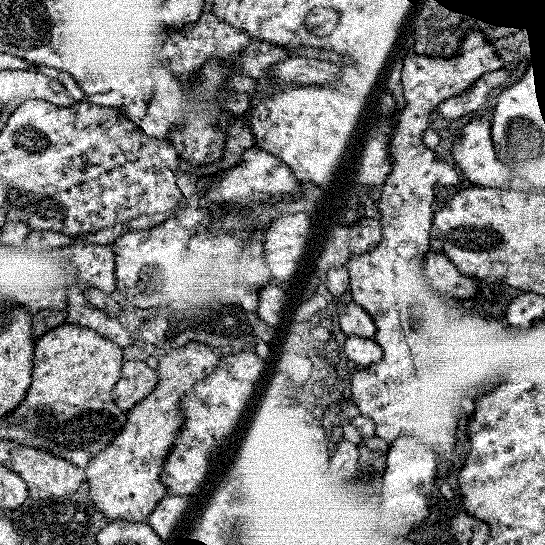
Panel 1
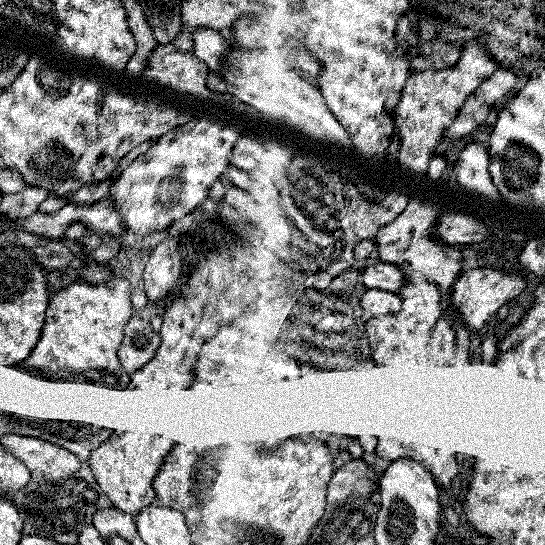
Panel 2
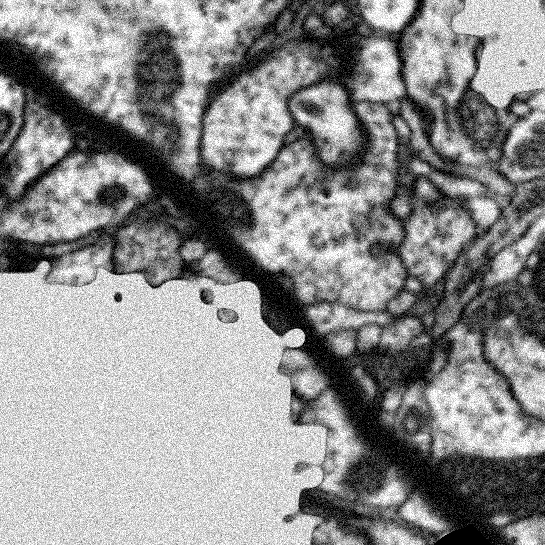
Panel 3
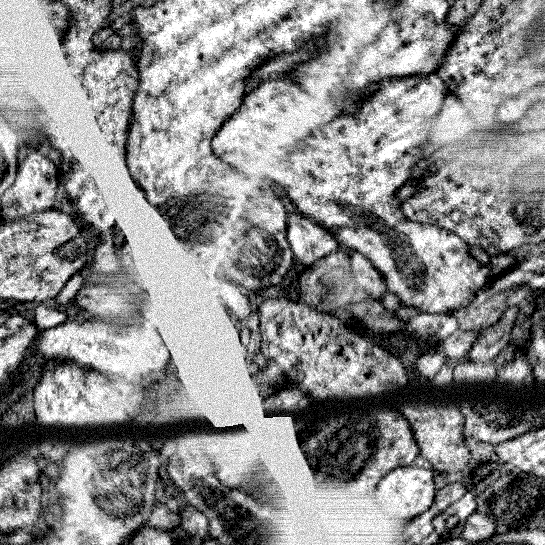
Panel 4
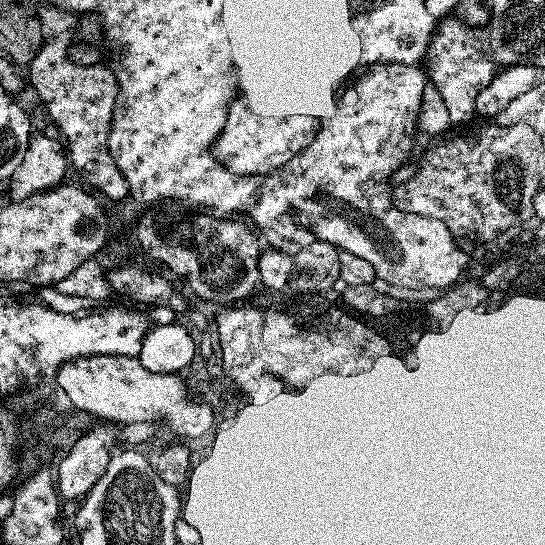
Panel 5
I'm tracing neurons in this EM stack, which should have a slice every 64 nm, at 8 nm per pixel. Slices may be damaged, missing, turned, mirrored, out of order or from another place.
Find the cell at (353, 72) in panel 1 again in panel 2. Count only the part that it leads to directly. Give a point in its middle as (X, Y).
(302, 59)

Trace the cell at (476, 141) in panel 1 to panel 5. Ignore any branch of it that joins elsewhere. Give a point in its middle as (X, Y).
(44, 166)

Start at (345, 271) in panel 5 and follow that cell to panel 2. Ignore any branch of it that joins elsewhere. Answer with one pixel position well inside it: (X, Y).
(248, 151)

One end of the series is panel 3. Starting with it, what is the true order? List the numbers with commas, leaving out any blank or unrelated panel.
3, 5, 4, 2, 1

